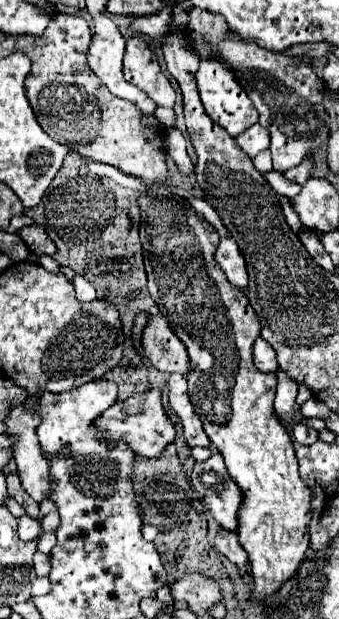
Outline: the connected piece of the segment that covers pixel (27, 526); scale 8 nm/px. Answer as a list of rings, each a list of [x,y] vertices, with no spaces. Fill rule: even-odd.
[[[26,515],[26,517],[20,517],[18,519],[18,533],[20,533],[20,539],[22,541],[30,541],[30,539],[38,537],[40,531],[42,531],[42,523],[34,521],[32,517]]]

